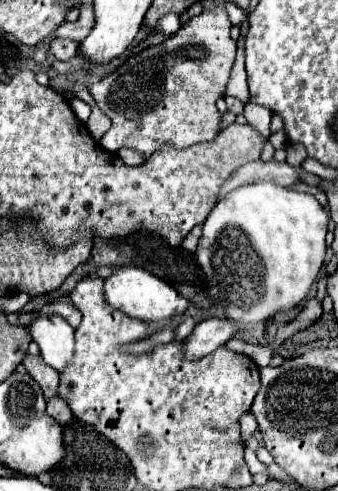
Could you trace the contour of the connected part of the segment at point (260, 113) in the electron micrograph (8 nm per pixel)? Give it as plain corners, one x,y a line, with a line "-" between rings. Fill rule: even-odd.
247,103
243,115
247,117
247,123
253,125
261,135
269,135
269,123
271,123
271,115
273,113
267,107

